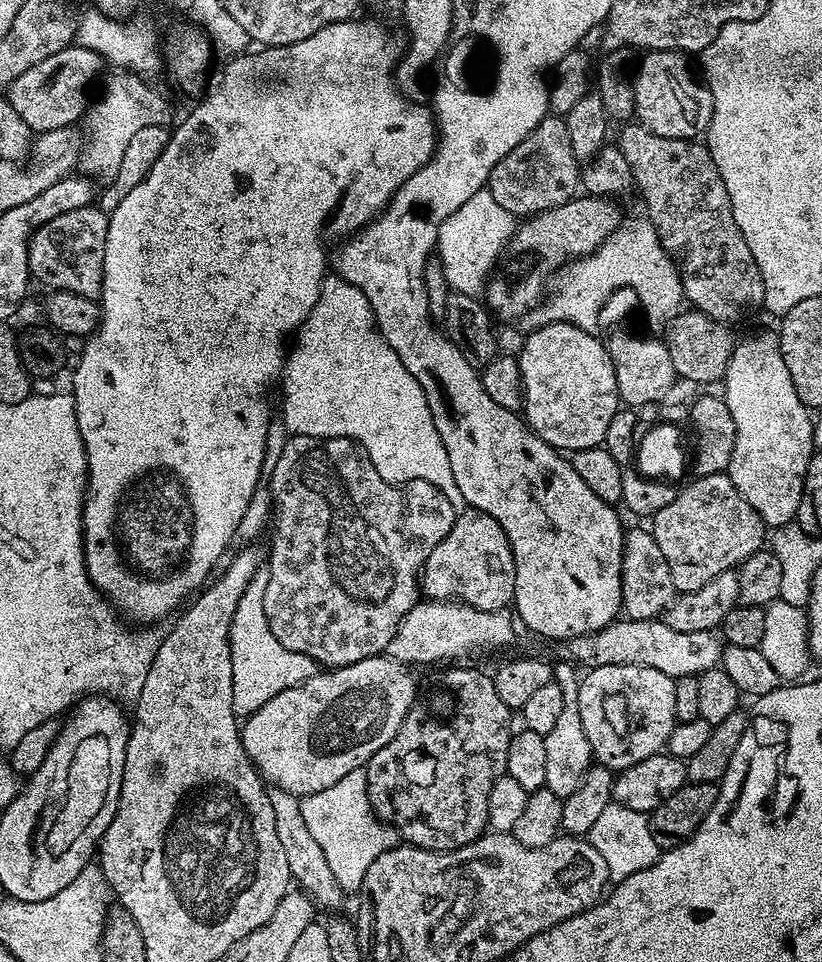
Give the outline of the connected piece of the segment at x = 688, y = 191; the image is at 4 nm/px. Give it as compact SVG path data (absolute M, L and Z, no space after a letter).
M636 122L625 123L621 128L624 129L620 132L618 147L626 162L630 162L635 191L640 191L648 207L647 219L656 227L665 250L678 257L685 301L695 311L729 326L751 312L761 311L764 308L762 270L758 270L758 262L754 262L754 254L750 254L750 246L746 246L742 230L738 230L738 222L734 222L726 182L722 182L722 174L718 174L718 166L707 147L700 142L662 138Z

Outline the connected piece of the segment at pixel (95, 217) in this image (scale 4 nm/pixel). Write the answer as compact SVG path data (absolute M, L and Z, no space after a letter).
M97 206L70 210L50 218L41 228L36 229L28 241L28 270L33 281L49 284L57 292L73 292L96 300L104 285L104 259L108 218Z

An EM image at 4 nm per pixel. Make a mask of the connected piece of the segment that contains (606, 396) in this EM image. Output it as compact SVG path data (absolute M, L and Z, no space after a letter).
M543 324L527 335L518 359L524 383L522 416L528 427L565 454L601 447L614 414L622 407L607 343L576 324Z

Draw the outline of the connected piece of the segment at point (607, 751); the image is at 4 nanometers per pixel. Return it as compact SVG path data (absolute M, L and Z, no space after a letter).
M598 666L583 673L584 681L580 689L574 692L578 702L578 714L582 714L582 730L586 730L586 738L592 747L592 754L597 764L604 764L613 773L623 768L634 766L634 762L642 762L642 758L657 755L667 745L672 728L678 723L674 714L673 677L662 674L662 670L650 670L650 666Z

